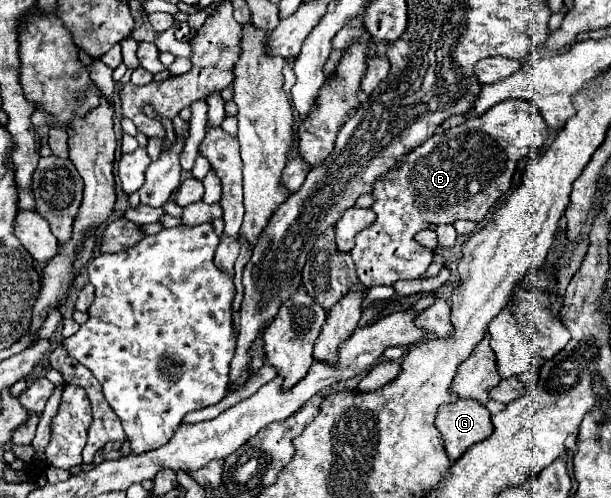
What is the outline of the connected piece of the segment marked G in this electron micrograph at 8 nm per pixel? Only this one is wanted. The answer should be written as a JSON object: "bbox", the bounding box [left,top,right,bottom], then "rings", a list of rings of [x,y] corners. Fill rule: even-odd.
{"bbox":[436,400,492,460],"rings":[[[456,400],[454,404],[444,404],[440,406],[440,412],[436,416],[436,426],[442,432],[444,438],[444,448],[452,460],[458,460],[470,444],[476,444],[492,434],[492,424],[490,424],[490,412],[476,400]]]}

